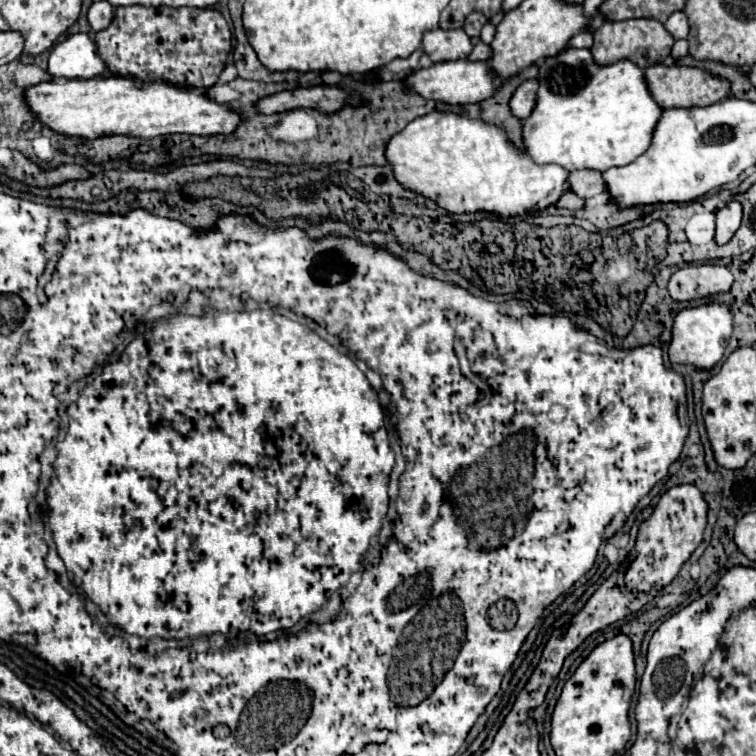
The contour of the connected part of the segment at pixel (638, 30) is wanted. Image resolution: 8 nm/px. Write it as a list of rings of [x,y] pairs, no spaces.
[[[638,18],[638,20],[622,20],[622,22],[604,22],[594,32],[594,46],[590,48],[590,52],[598,66],[608,66],[618,60],[630,60],[644,70],[652,64],[662,62],[670,54],[672,44],[674,44],[672,36],[668,36],[666,28],[658,20]]]

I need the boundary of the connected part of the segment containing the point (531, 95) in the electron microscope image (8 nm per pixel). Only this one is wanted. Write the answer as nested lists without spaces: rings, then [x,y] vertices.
[[[526,80],[514,90],[512,100],[510,100],[510,110],[516,118],[520,120],[528,118],[532,108],[536,106],[536,84],[538,80]]]

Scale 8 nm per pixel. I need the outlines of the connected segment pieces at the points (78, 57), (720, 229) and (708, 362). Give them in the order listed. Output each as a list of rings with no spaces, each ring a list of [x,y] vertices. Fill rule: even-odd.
[[[82,32],[58,42],[48,58],[48,72],[54,78],[96,78],[104,68],[94,42]]]
[[[732,200],[724,208],[716,212],[716,244],[726,244],[738,230],[742,218],[742,208],[740,202]]]
[[[710,302],[694,308],[686,308],[678,312],[672,326],[672,342],[670,342],[670,362],[692,366],[696,370],[712,370],[716,362],[722,360],[728,340],[732,334],[732,312],[726,304]]]

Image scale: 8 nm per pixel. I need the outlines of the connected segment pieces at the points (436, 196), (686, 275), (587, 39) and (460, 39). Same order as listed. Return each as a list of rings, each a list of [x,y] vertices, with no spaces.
[[[430,112],[412,120],[402,132],[394,134],[386,144],[386,160],[392,164],[394,178],[404,188],[418,192],[434,200],[440,208],[452,214],[474,214],[490,212],[504,218],[522,216],[530,210],[542,210],[558,202],[558,198],[568,190],[564,180],[568,172],[556,164],[534,164],[526,154],[516,152],[500,128],[492,128],[482,120],[468,120],[452,112]]]
[[[696,264],[680,268],[668,282],[668,292],[674,300],[688,302],[728,292],[734,276],[728,268],[716,264]]]
[[[580,32],[580,34],[576,34],[570,42],[568,42],[568,46],[576,46],[576,48],[590,48],[592,46],[592,32]]]
[[[462,28],[430,30],[424,34],[422,46],[432,62],[448,62],[448,60],[468,58],[468,54],[472,50],[472,42]]]

